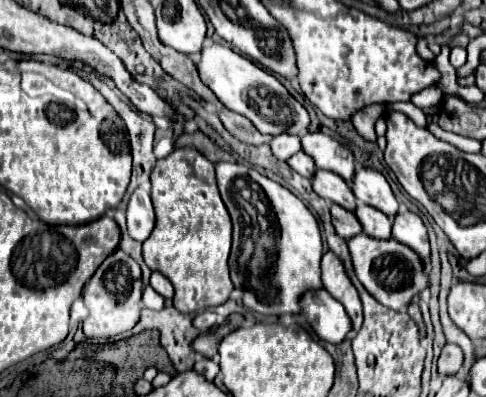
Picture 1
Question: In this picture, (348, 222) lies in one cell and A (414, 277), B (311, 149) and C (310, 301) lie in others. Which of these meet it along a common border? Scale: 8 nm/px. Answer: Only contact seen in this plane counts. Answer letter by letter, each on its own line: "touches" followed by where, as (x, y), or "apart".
A: touches (354, 236)
B: apart
C: apart

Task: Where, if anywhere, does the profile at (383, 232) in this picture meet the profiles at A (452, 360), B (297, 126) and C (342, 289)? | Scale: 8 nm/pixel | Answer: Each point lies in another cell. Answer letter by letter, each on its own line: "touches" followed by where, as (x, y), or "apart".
A: apart
B: apart
C: apart

